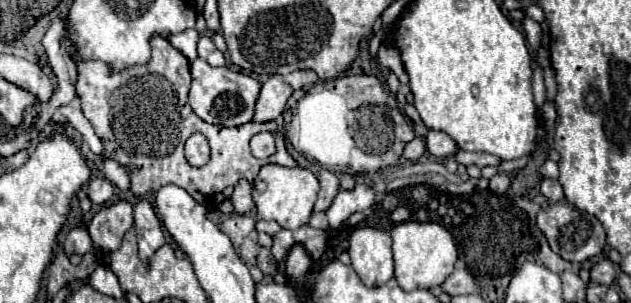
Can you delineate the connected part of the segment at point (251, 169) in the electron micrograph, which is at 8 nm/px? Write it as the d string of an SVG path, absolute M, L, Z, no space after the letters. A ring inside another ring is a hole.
M154 36L152 60L144 66L132 66L124 72L110 72L104 62L88 60L78 62L76 70L76 94L82 100L82 112L102 140L106 156L114 158L122 166L128 166L130 190L136 196L146 196L166 184L176 184L196 202L204 204L206 208L216 208L232 196L232 190L240 178L252 182L262 166L296 166L296 160L284 146L284 136L278 132L276 122L246 122L236 128L226 128L200 120L188 106L190 64L182 52L172 48L170 42L160 36ZM266 130L274 132L278 152L266 160L258 160L252 156L248 142L254 134ZM194 132L204 134L210 144L210 160L200 168L190 166L184 156L184 144Z

